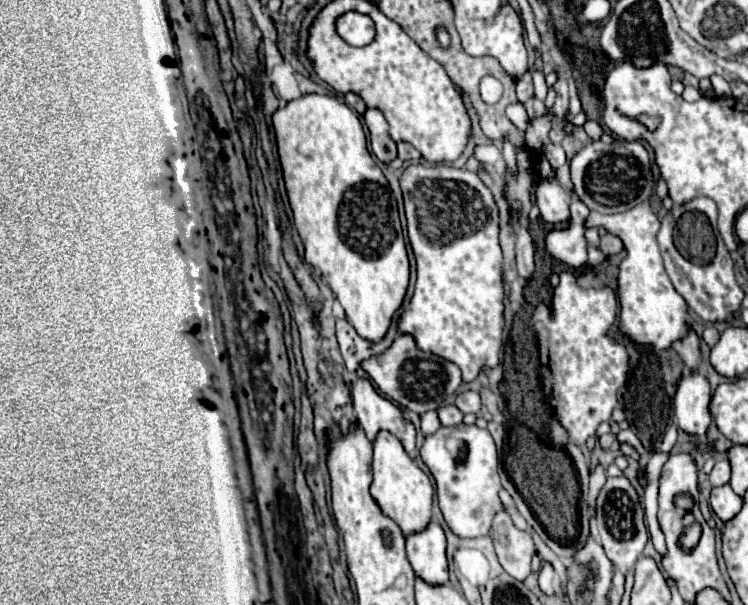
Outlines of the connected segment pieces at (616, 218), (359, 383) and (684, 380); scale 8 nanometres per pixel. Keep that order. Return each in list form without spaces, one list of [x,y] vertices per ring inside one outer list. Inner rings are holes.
[[[639,204],[627,212],[603,216],[599,212],[591,212],[587,226],[603,226],[607,232],[619,236],[627,250],[625,260],[619,264],[619,278],[617,278],[617,296],[621,304],[619,316],[619,330],[627,334],[637,344],[649,344],[657,350],[669,348],[671,342],[683,338],[687,334],[687,304],[675,292],[661,260],[661,252],[655,240],[659,230],[659,220],[651,212],[651,206]]]
[[[357,378],[351,386],[353,410],[357,414],[357,422],[363,428],[365,436],[373,442],[379,430],[387,430],[397,436],[407,452],[415,450],[415,426],[405,420],[401,408],[381,396],[367,378]]]
[[[689,372],[679,378],[673,406],[679,428],[689,436],[705,436],[707,426],[711,424],[711,414],[707,408],[709,400],[711,386],[705,376],[699,372]]]

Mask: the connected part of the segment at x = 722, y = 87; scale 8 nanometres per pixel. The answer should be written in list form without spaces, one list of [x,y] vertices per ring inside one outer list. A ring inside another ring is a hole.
[[[711,76],[711,84],[713,84],[715,94],[719,98],[729,98],[731,96],[731,88],[729,88],[729,84],[721,76]]]

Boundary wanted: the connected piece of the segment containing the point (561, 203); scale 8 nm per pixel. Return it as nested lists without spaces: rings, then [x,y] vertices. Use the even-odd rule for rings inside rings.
[[[539,180],[533,190],[535,202],[541,210],[541,218],[545,222],[557,224],[569,220],[569,202],[567,202],[567,192],[557,184],[549,180]]]

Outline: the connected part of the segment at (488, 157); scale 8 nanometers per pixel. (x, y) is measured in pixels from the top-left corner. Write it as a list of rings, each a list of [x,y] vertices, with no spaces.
[[[495,145],[476,146],[473,157],[483,162],[483,164],[504,164],[502,151],[497,151],[497,146]]]

